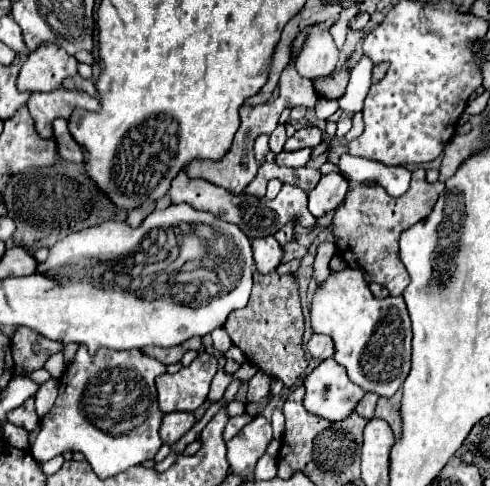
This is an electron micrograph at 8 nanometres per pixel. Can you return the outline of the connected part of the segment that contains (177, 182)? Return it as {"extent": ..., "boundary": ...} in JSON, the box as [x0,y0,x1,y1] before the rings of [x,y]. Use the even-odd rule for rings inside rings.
{"extent":[168,171,316,239],"boundary":[[[180,171],[180,175],[174,177],[168,193],[172,197],[172,203],[188,203],[198,211],[208,211],[208,213],[220,217],[222,221],[240,225],[240,229],[244,229],[244,233],[248,233],[250,239],[274,235],[290,221],[296,221],[296,225],[302,225],[302,227],[316,225],[316,219],[308,213],[308,207],[306,207],[306,199],[308,199],[306,191],[302,191],[300,187],[294,187],[294,185],[284,185],[280,189],[278,197],[272,201],[266,197],[260,197],[260,199],[258,197],[232,197],[232,193],[228,193],[226,189],[220,189],[208,181],[190,179],[186,175],[186,171]]]}

